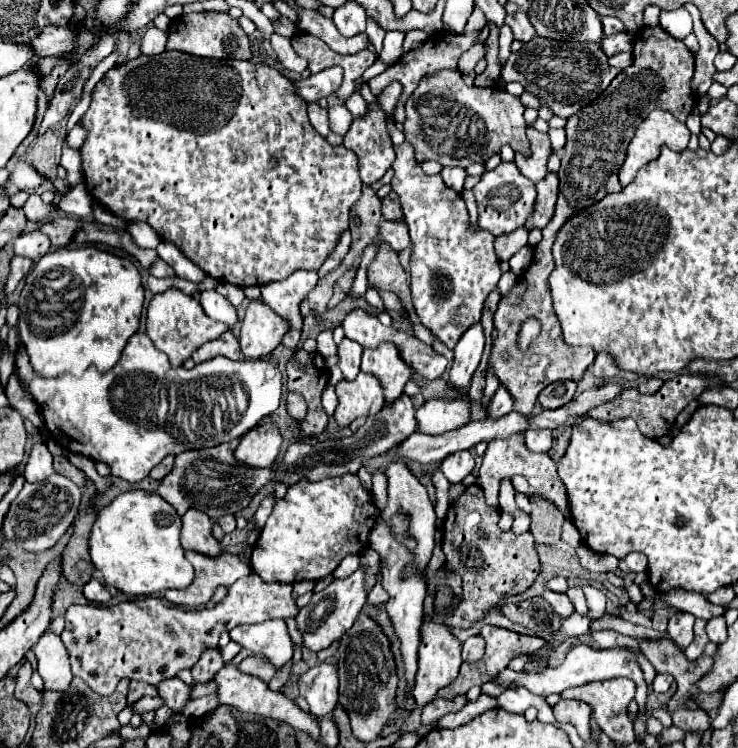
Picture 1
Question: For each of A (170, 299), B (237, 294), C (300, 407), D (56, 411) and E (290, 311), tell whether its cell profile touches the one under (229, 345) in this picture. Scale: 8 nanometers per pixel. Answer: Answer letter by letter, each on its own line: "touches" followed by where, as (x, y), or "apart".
A: touches (208, 341)
B: apart
C: apart
D: touches (219, 356)
E: apart

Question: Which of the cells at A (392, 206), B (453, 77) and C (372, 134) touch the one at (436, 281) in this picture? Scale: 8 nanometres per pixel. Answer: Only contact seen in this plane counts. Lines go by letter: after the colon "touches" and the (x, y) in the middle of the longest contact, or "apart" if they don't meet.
A: touches (400, 204)
B: touches (413, 151)
C: touches (394, 156)

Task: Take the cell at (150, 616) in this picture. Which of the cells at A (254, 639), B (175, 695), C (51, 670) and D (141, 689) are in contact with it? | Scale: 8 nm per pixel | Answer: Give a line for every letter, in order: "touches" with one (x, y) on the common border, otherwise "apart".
A: touches (255, 623)
B: touches (166, 678)
C: touches (68, 654)
D: touches (144, 681)

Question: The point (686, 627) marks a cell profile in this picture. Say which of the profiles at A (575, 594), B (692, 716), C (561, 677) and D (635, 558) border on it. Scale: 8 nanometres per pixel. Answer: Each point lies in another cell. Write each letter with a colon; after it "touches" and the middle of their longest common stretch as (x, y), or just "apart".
A: apart
B: apart
C: apart
D: apart

